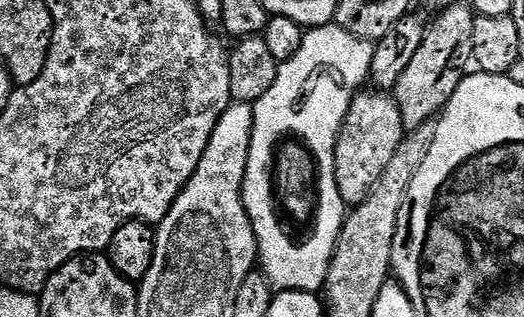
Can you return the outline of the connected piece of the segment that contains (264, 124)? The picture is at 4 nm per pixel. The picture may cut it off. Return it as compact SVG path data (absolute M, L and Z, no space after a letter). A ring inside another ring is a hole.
M330 23L327 25L318 25L310 28L305 34L303 39L303 47L299 47L299 51L295 51L295 55L291 55L291 59L280 62L277 70L277 78L275 84L271 86L271 91L267 91L267 95L263 95L263 99L259 99L253 105L253 117L252 117L252 133L251 133L251 144L248 148L247 157L247 170L244 172L243 187L241 188L241 194L243 195L244 210L247 211L248 218L251 219L252 230L255 231L256 243L257 243L257 258L260 272L262 272L270 286L272 286L274 292L285 292L287 290L299 290L304 293L317 293L318 291L324 290L325 280L329 274L329 264L333 258L333 252L337 246L337 240L341 234L341 229L345 225L345 218L347 216L347 206L343 203L343 199L339 195L339 187L335 187L335 143L337 142L337 136L339 131L343 127L343 119L347 115L347 111L351 107L354 97L357 96L359 90L362 88L361 85L370 80L369 68L372 63L372 55L374 42L364 41L359 39L355 35L351 35L347 31L343 31L336 23ZM286 131L291 131L296 134L299 138L304 138L306 143L313 146L313 150L317 152L318 158L321 160L321 171L322 171L322 184L321 184L321 207L319 214L319 221L312 225L308 230L309 238L306 241L296 241L293 237L288 237L286 228L276 222L276 218L273 218L272 201L270 200L270 184L269 184L269 157L273 155L274 142L278 140L281 134Z

